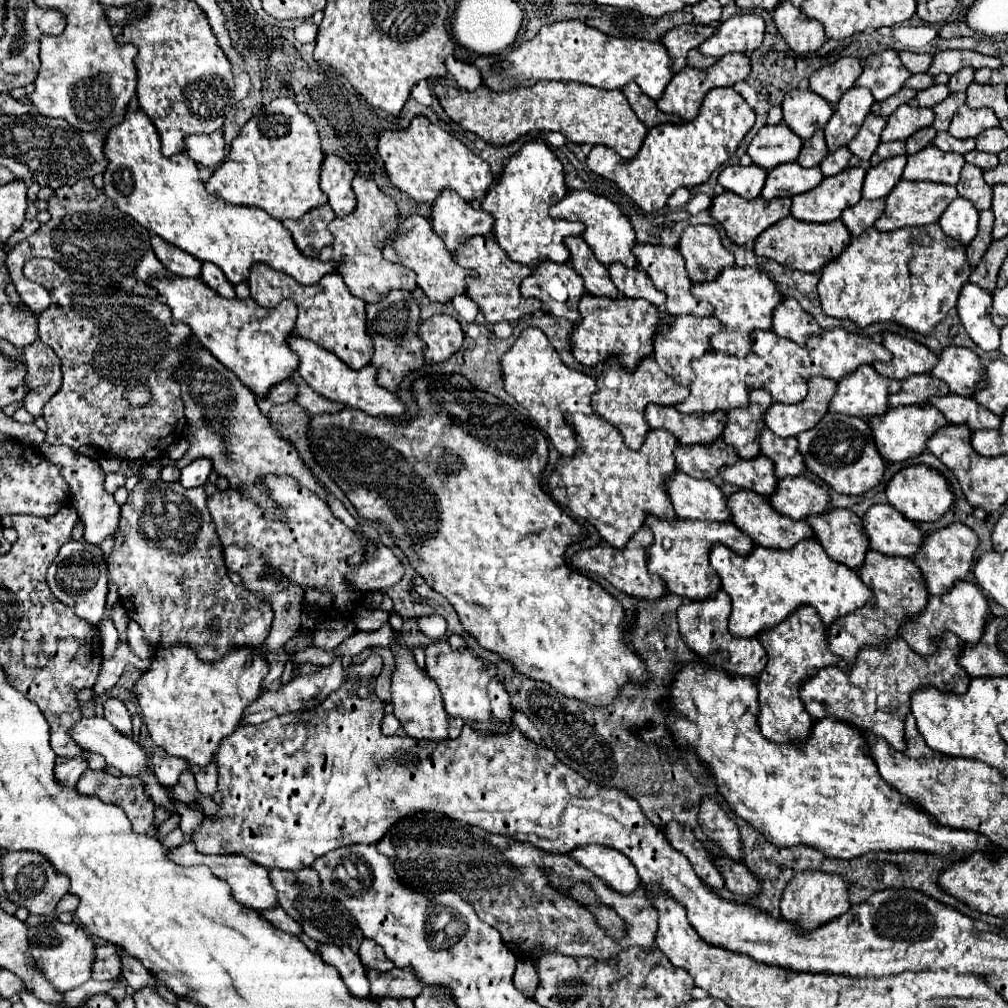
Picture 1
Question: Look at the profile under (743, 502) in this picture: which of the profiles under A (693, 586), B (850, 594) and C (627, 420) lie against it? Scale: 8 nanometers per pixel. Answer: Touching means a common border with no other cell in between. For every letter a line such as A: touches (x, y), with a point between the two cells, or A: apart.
A: touches (743, 532)
B: touches (784, 548)
C: apart

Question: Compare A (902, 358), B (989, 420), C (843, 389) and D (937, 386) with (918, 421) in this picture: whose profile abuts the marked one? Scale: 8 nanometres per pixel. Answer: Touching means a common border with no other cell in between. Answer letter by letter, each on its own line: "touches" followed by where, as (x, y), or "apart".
A: apart
B: touches (939, 411)
C: touches (878, 415)
D: touches (908, 404)

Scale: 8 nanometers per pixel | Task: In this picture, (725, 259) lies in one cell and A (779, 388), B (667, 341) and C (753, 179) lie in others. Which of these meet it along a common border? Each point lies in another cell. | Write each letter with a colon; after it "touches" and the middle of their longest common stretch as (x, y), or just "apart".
A: apart
B: apart
C: apart

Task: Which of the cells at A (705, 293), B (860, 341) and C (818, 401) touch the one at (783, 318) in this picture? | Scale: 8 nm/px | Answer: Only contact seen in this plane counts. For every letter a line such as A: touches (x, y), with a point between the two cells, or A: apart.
A: touches (772, 312)
B: touches (811, 335)
C: apart

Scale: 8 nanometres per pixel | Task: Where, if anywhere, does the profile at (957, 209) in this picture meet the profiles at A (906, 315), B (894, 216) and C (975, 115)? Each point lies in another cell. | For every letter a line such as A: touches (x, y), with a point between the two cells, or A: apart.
A: touches (950, 236)
B: touches (946, 208)
C: apart

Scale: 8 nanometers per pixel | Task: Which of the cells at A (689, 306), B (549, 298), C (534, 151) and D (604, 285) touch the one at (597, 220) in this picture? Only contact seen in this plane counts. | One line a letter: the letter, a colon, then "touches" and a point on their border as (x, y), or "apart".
A: touches (633, 253)
B: apart
C: touches (564, 218)
D: touches (592, 252)

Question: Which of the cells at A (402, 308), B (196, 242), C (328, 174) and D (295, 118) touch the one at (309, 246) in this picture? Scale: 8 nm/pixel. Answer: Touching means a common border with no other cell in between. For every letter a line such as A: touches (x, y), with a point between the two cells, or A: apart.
A: apart
B: touches (295, 243)
C: touches (330, 208)
D: touches (305, 213)

